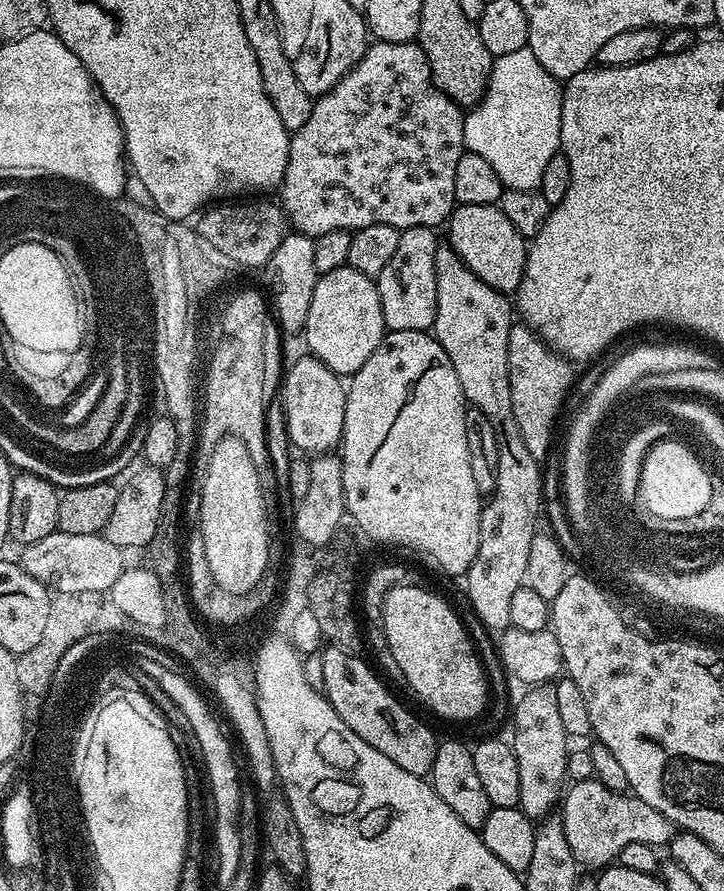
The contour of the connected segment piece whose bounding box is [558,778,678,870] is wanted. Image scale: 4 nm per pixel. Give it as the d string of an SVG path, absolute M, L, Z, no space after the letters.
M595 778L572 784L569 789L569 792L567 789L563 793L564 809L559 809L558 815L577 865L589 864L595 870L600 870L611 865L621 850L630 846L630 842L668 846L678 832L676 825L654 810L654 806L646 806L646 802L634 794L610 790Z

